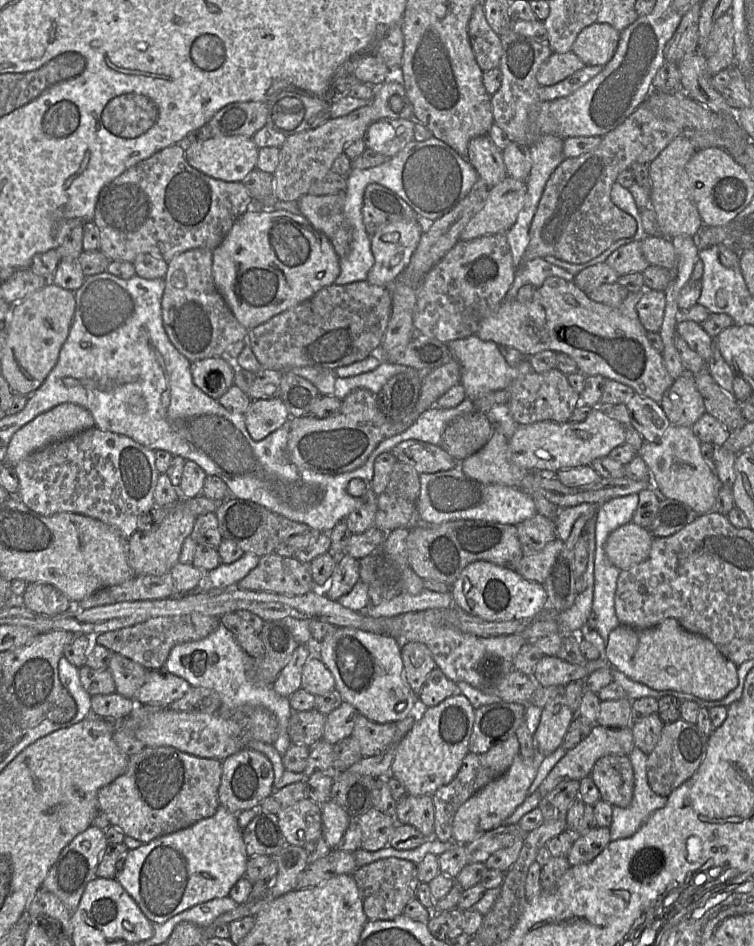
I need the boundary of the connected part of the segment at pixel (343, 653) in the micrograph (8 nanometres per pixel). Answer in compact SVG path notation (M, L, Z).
M337 627L320 643L320 660L334 676L336 690L344 702L354 706L367 719L380 723L400 722L409 715L415 715L420 710L419 696L411 689L404 677L401 647L395 638L374 634L350 627Z

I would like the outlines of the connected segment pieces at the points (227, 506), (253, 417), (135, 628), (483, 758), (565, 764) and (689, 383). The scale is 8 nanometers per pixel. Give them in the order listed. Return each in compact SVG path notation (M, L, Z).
M228 496L221 502L220 506L215 511L215 515L217 517L218 527L223 540L231 540L235 542L245 553L251 552L259 557L274 553L274 550L278 547L278 545L290 537L304 534L311 530L311 528L306 524L289 520L250 500L238 499L232 496Z
M279 397L252 400L244 415L246 428L255 441L264 439L290 418L285 403Z
M201 613L151 618L143 623L92 636L92 644L102 645L111 652L118 653L148 670L163 668L170 650L177 644L206 638L219 625L219 617Z
M517 735L494 746L482 754L468 753L463 759L461 768L455 778L447 785L438 788L432 795L434 804L434 836L441 842L452 839L453 821L458 809L474 794L486 785L505 774L516 756L520 754L520 743Z
M595 724L589 736L575 748L567 751L566 755L553 767L537 791L542 797L545 797L562 782L569 780L582 781L585 777L591 775L595 763L600 758L611 754L629 756L635 746L635 740L630 726L606 727Z
M687 372L674 379L665 391L660 406L670 423L677 426L691 427L706 412L694 375Z

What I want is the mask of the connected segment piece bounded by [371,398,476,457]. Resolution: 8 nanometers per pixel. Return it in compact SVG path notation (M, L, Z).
M467 398L455 408L445 409L434 406L422 413L405 431L381 441L372 452L371 457L391 452L397 444L405 440L419 440L439 446L447 424L454 418L474 410L476 409L473 401Z

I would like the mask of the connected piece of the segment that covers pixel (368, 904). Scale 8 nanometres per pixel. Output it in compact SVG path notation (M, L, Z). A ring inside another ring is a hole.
M384 858L358 867L353 873L368 920L392 920L404 913L405 906L416 897L420 883L417 865L409 860Z

